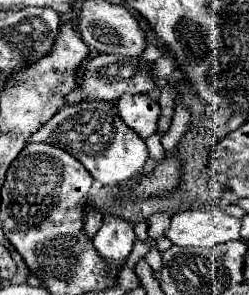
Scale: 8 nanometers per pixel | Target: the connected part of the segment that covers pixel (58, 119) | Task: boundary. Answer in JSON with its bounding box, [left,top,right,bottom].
[29,100,149,186]

